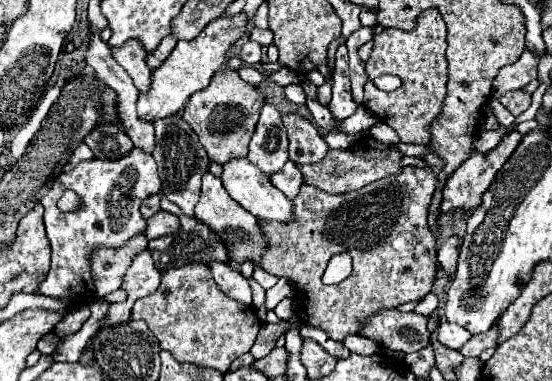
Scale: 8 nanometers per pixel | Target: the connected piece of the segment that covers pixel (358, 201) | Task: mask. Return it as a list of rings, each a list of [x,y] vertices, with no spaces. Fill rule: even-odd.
[[[411,166],[403,168],[403,174],[399,176],[371,182],[357,192],[347,192],[345,196],[331,196],[327,192],[319,192],[319,188],[303,184],[299,194],[293,198],[291,222],[281,224],[275,220],[259,220],[259,228],[267,238],[267,248],[259,260],[259,266],[269,274],[283,276],[293,282],[299,306],[303,306],[295,308],[295,314],[303,324],[321,328],[327,332],[329,338],[341,342],[347,334],[359,332],[361,320],[373,314],[373,306],[375,312],[397,308],[405,302],[419,302],[425,294],[431,292],[437,274],[437,246],[427,226],[427,206],[431,202],[435,186],[437,178],[431,168],[419,170]],[[339,252],[347,252],[353,258],[353,272],[343,282],[325,286],[321,282],[323,266],[327,266],[331,256]]]

